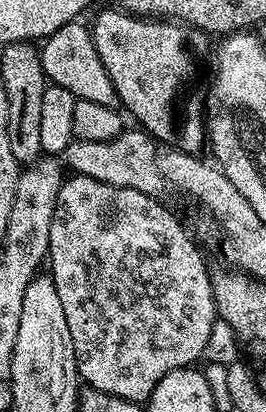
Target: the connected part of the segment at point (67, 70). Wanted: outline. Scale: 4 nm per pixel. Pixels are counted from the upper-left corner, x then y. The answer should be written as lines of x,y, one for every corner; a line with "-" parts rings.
75,20
64,24
41,43
42,68
46,73
47,83
66,88
72,92
72,96
83,102
117,107
118,93
104,68
104,63
100,61
100,52
96,52
91,27
81,26
80,23
81,21

